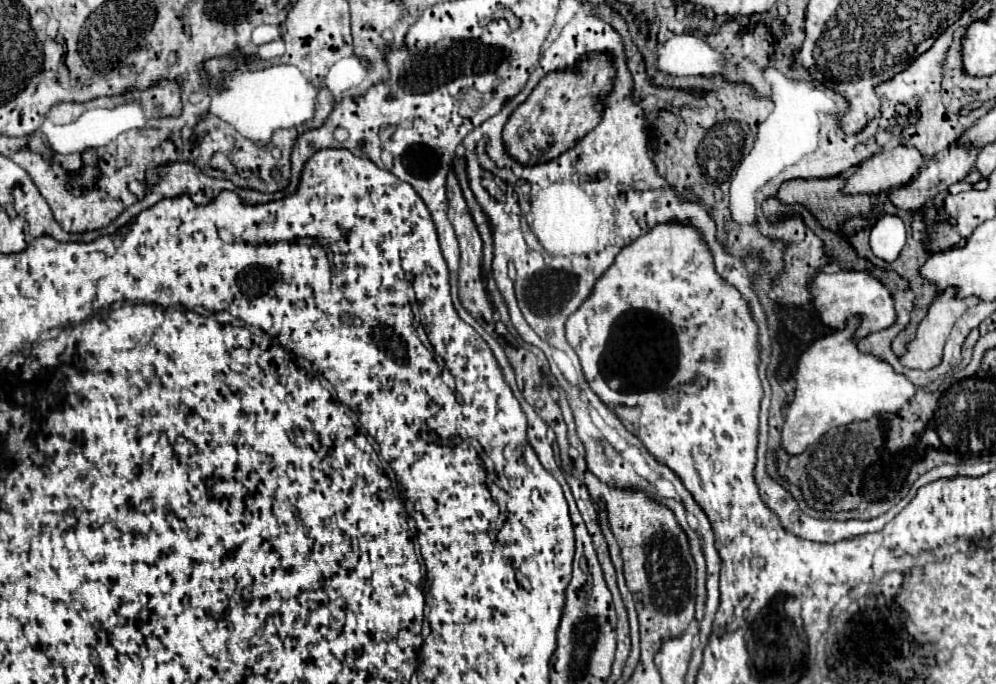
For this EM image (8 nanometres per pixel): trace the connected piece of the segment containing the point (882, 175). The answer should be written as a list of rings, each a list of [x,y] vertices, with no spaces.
[[[897,145],[891,151],[881,151],[879,155],[873,155],[861,163],[857,171],[847,177],[845,195],[877,195],[901,187],[911,181],[919,165],[921,153],[917,149]]]

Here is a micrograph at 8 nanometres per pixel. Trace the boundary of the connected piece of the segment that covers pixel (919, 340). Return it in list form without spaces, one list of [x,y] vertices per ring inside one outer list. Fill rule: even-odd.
[[[947,289],[947,291],[943,291],[941,295],[937,295],[935,301],[933,301],[931,307],[929,307],[925,319],[919,323],[915,337],[907,343],[905,355],[899,357],[899,359],[901,359],[901,365],[911,367],[911,369],[923,369],[923,371],[933,369],[935,365],[939,365],[939,363],[941,363],[943,345],[945,345],[945,341],[947,341],[947,337],[949,337],[951,327],[953,327],[955,321],[957,321],[971,305],[975,305],[977,301],[979,301],[979,299],[975,299],[975,297],[957,299],[957,297],[955,297],[955,289]]]

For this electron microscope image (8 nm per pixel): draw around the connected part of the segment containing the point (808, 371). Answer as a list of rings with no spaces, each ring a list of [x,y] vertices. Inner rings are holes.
[[[855,317],[845,329],[817,339],[817,343],[805,349],[801,359],[797,359],[793,369],[795,397],[789,403],[781,435],[781,447],[787,455],[803,453],[833,427],[865,421],[883,411],[895,413],[915,395],[915,387],[903,375],[895,373],[891,365],[857,351],[853,341],[857,327],[859,319]]]

